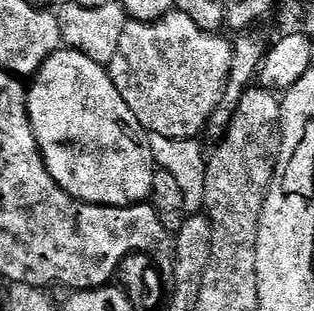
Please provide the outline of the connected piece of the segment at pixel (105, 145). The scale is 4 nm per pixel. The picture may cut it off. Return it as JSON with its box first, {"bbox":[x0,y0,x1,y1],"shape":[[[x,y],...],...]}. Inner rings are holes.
{"bbox":[27,50,158,208],"shape":[[[61,50],[53,54],[34,77],[36,85],[27,89],[28,93],[28,117],[34,130],[34,138],[40,147],[40,153],[44,159],[46,170],[54,178],[54,182],[62,190],[66,190],[76,200],[82,200],[85,204],[98,204],[105,208],[128,208],[132,204],[145,203],[153,195],[154,189],[158,184],[158,165],[153,156],[152,147],[149,144],[149,137],[146,129],[136,115],[130,110],[130,106],[124,101],[123,91],[108,77],[109,69],[91,59],[86,53]]]}

